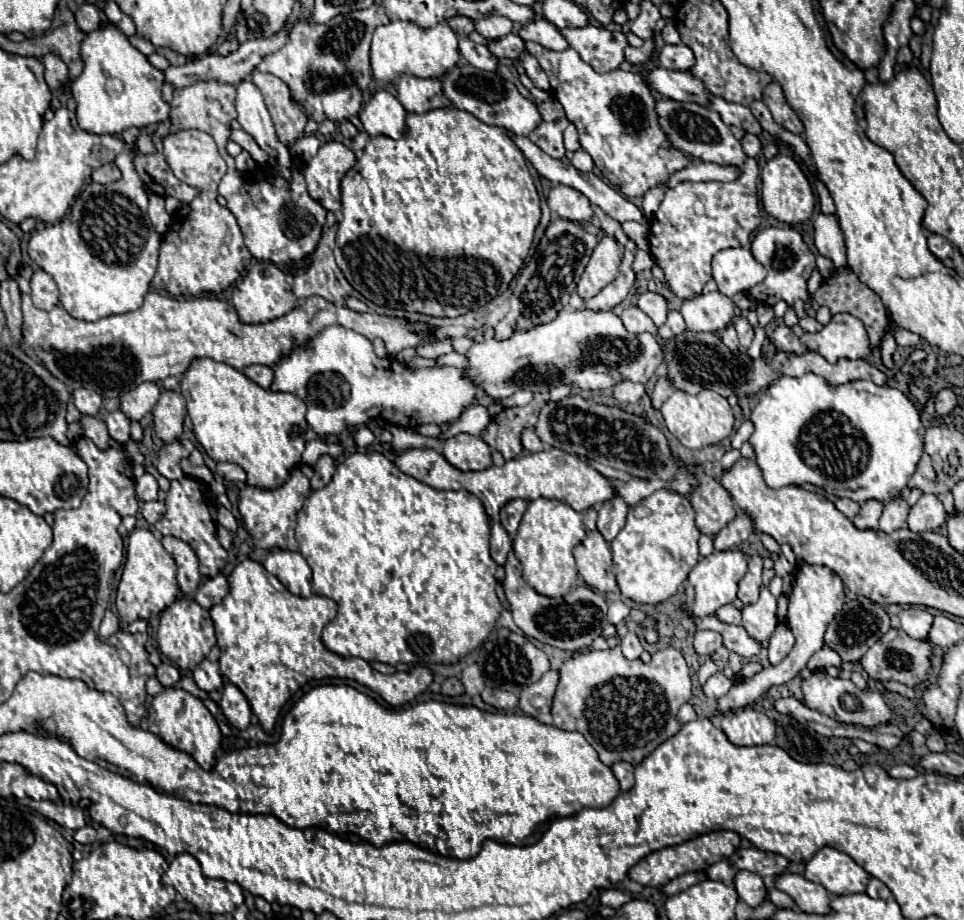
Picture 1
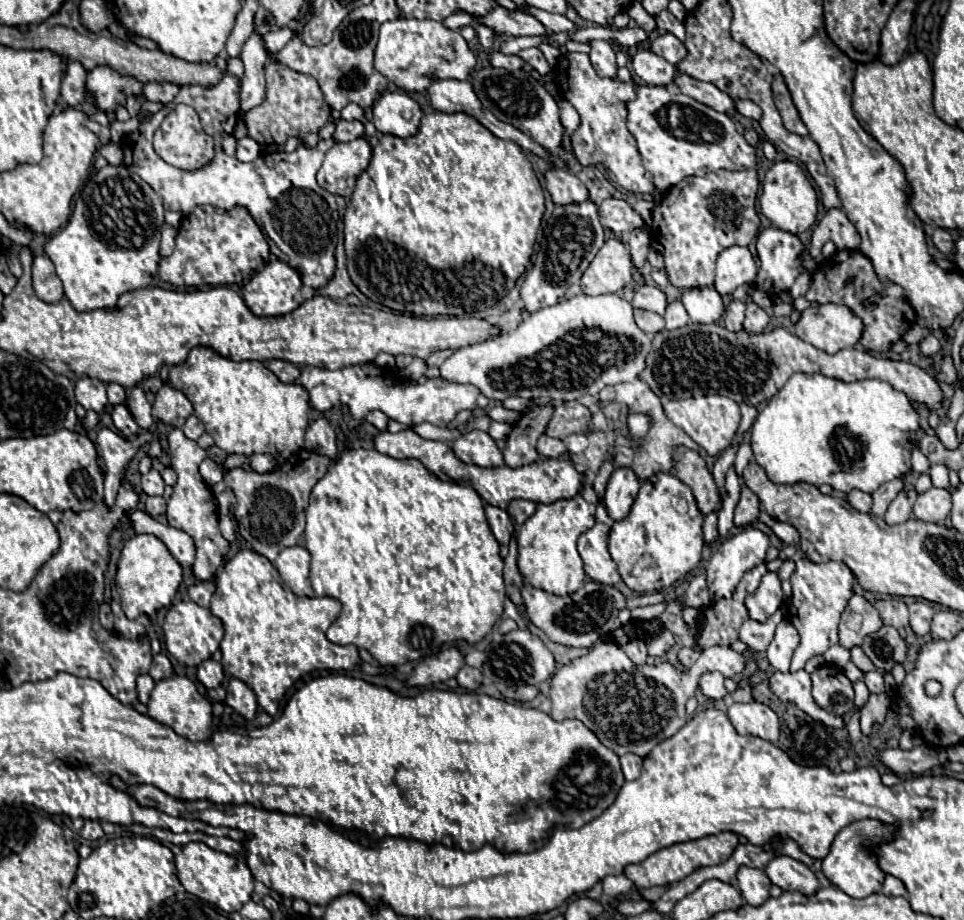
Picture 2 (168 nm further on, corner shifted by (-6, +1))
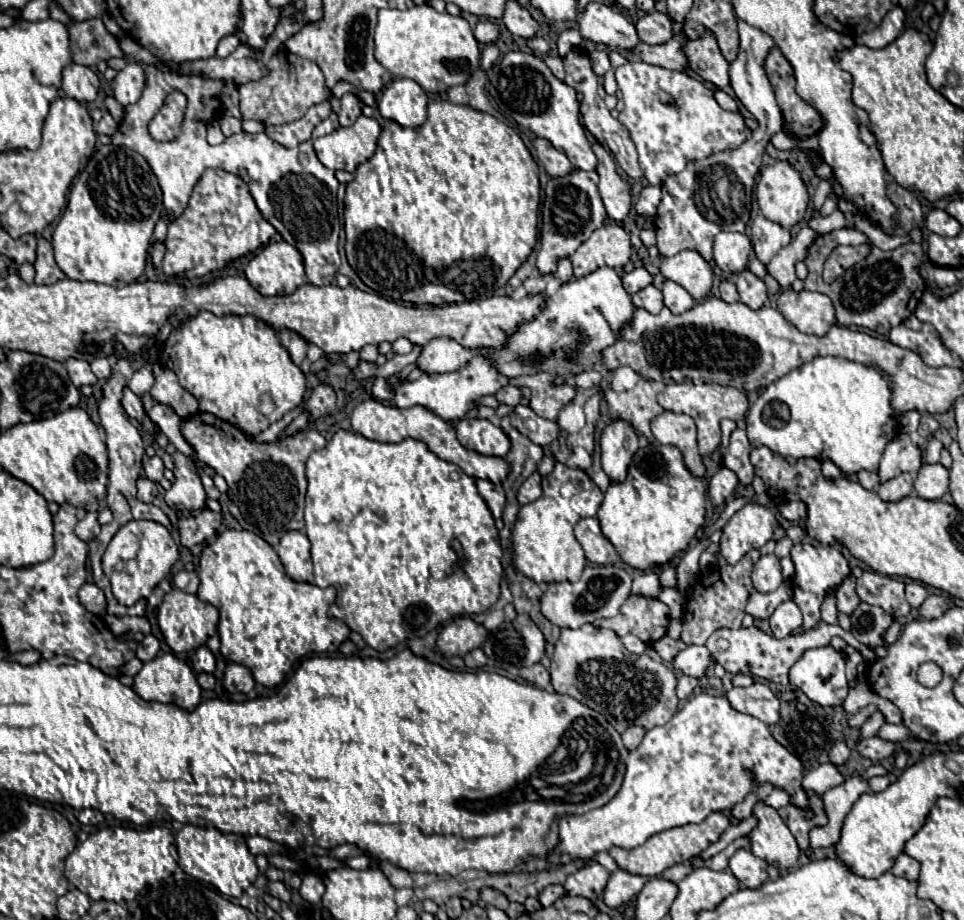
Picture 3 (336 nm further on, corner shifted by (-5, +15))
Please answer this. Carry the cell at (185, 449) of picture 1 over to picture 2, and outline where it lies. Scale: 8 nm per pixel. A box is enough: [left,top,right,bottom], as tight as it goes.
[182,416,206,440]

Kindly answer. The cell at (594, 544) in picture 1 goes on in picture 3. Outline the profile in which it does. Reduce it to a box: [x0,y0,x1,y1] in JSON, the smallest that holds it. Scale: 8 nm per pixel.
[575,518,621,564]

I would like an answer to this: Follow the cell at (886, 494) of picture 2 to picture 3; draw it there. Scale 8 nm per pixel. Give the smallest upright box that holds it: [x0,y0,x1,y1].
[879,434,923,482]

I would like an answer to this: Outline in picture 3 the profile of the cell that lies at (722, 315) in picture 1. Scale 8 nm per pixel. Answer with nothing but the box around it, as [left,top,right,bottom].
[659,250,713,300]

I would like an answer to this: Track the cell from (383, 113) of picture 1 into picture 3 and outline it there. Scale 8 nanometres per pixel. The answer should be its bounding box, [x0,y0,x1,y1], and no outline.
[379,78,427,126]

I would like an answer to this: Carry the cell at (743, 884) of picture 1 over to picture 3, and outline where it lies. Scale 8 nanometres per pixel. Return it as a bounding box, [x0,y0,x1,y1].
[729,850,767,888]

